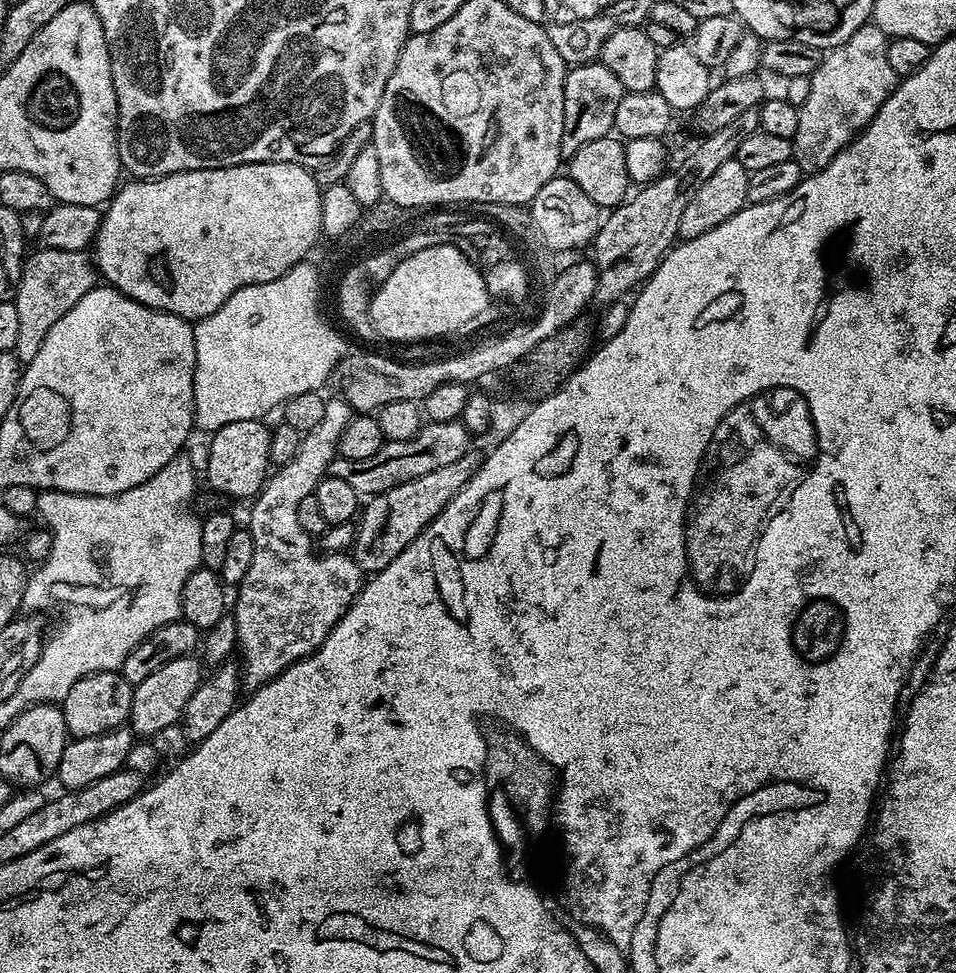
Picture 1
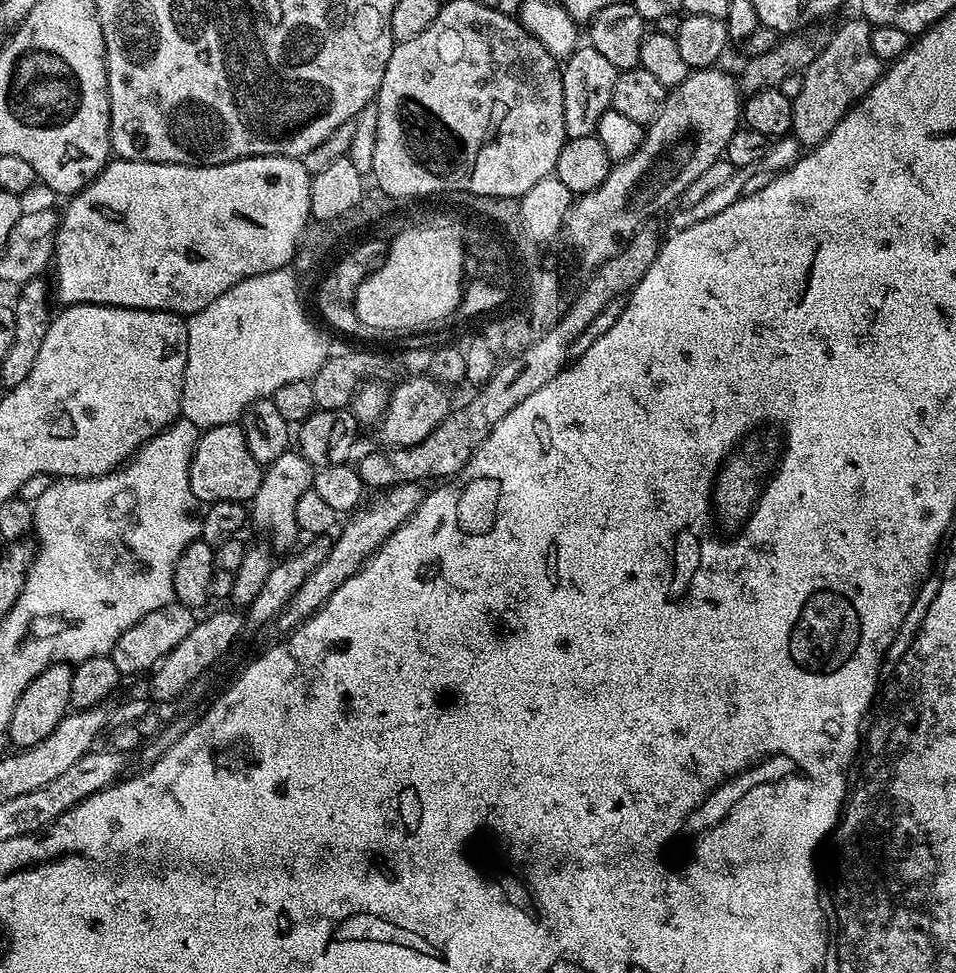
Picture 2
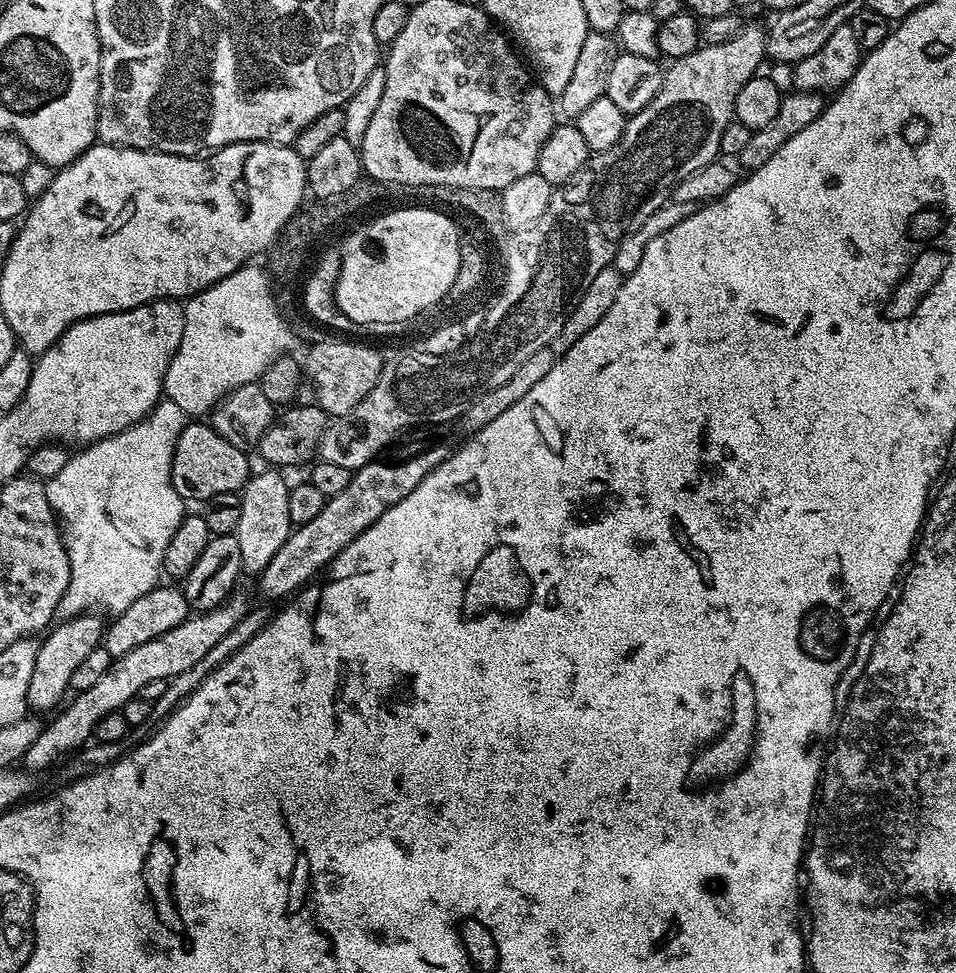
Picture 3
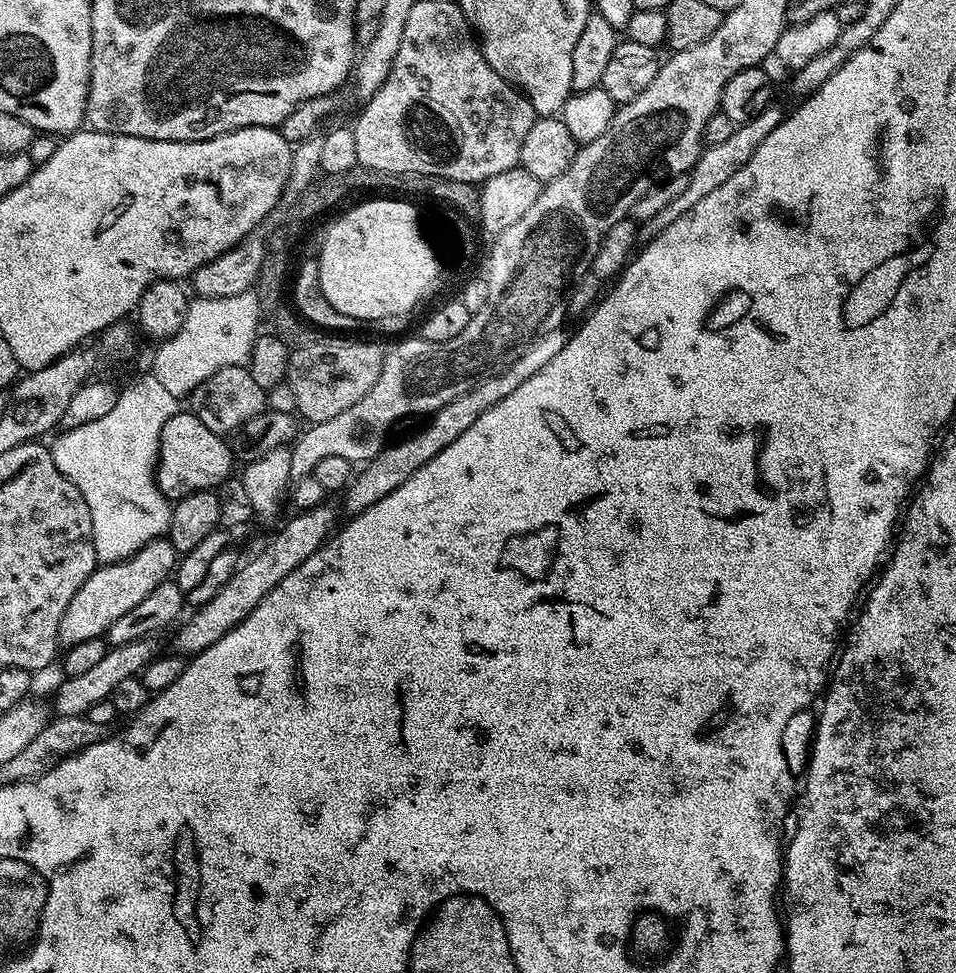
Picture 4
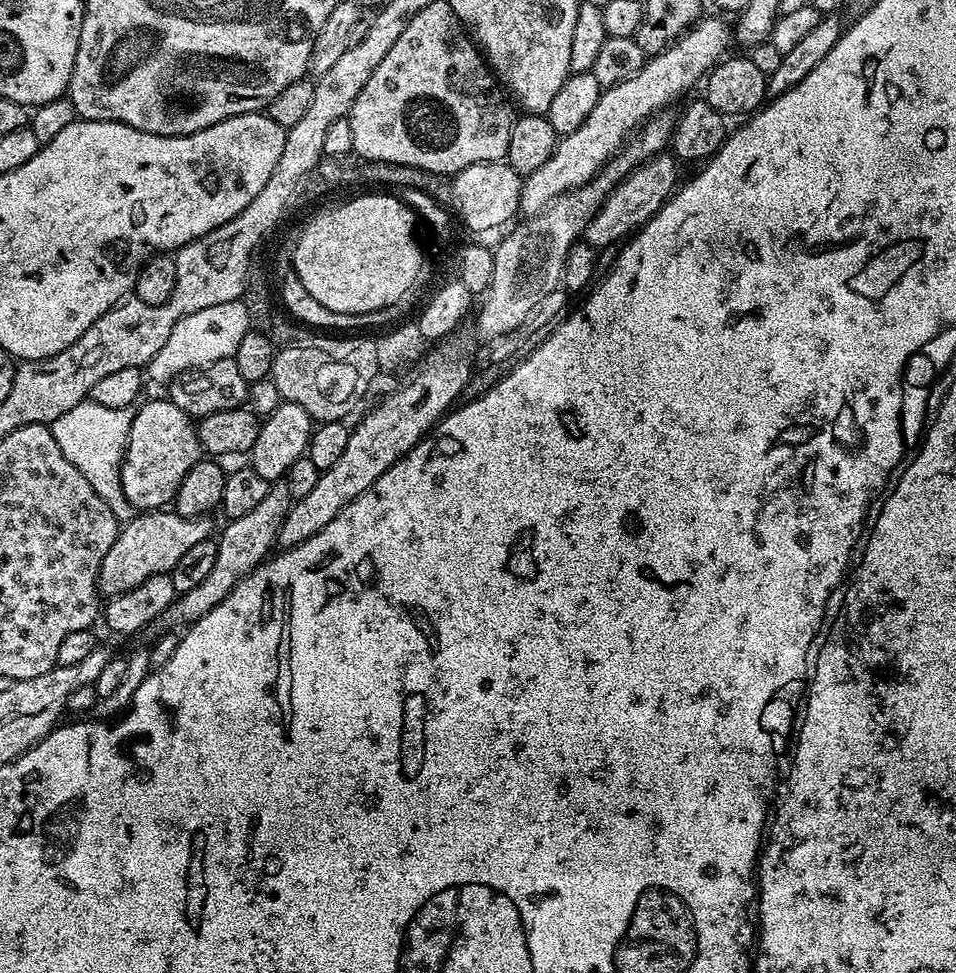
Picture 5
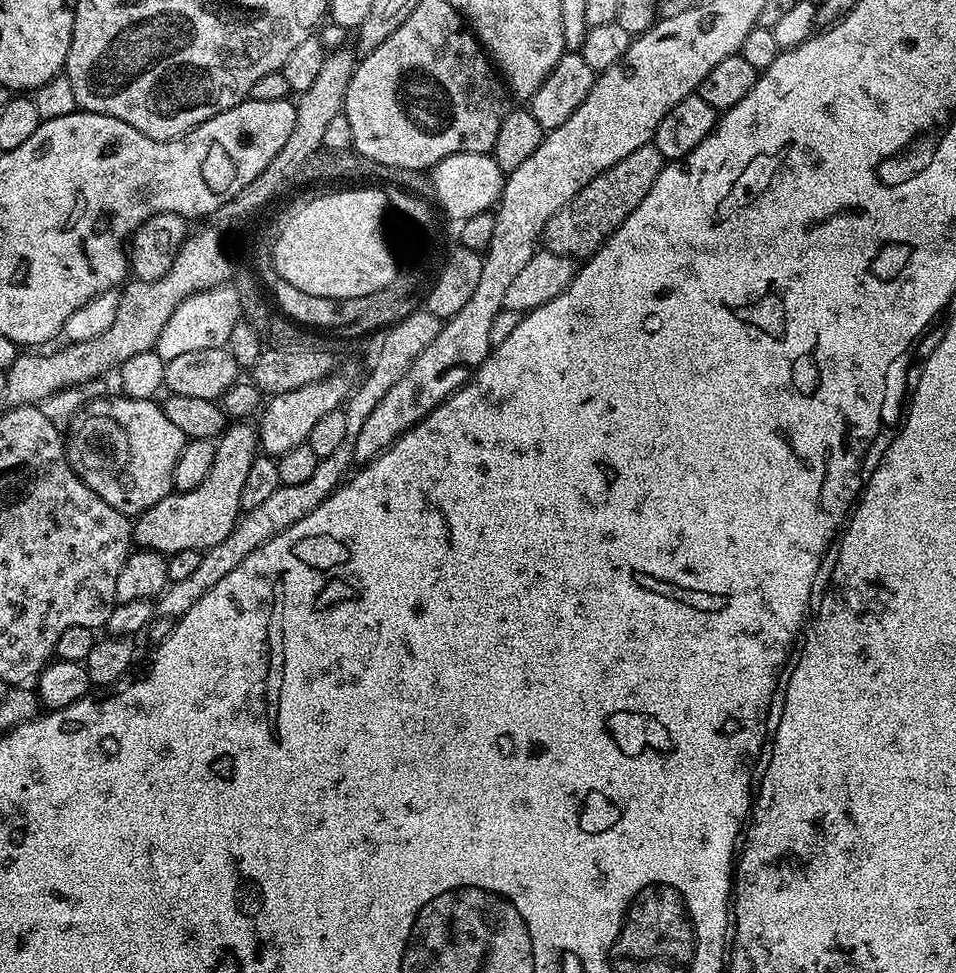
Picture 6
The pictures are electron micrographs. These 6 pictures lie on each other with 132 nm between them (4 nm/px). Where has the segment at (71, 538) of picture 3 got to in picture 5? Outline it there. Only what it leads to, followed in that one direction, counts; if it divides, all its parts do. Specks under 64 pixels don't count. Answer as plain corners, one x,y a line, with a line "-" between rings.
91,399
83,400
74,410
66,410
62,418
50,425
54,434
54,442
58,442
58,450
82,470
82,478
94,486
94,490
110,506
117,521
127,522
132,519
134,509
130,501
122,494
120,481
120,463
124,461
124,451
128,445
130,428
112,428
112,416
104,412
106,406
98,405

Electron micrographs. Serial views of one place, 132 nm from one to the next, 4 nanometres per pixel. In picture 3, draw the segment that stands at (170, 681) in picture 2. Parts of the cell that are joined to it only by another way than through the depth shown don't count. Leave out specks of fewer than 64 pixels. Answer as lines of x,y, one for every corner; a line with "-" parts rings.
436,444
401,464
373,462
355,469
346,490
327,497
322,511
311,522
293,527
286,543
278,549
278,554
270,558
270,566
259,573
261,594
268,600
283,601
299,593
301,588
315,581
333,558
342,554
342,550
346,550
346,546
358,538
358,534
374,526
374,522
378,522
378,518
382,518
390,506
398,506
398,502
402,502
402,498
406,498
406,494
410,494
410,490
414,490
414,486
418,486
418,482
422,482
422,478
426,478
426,474
433,472
449,455
450,448

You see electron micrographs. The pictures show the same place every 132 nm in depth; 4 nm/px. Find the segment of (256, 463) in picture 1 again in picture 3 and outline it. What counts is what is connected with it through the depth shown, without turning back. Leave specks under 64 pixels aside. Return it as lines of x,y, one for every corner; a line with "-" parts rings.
189,422
178,438
172,459
172,485
186,502
200,500
206,502
214,494
240,492
250,479
248,472
249,453
230,446
222,434
212,429
208,422

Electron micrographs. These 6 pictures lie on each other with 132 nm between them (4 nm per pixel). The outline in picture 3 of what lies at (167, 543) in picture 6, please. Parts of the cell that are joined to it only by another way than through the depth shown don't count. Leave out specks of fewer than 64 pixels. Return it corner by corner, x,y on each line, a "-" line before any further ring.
85,614
61,619
61,624
57,623
43,637
45,640
39,641
34,658
34,674
30,674
30,686
26,690
26,704
33,713
41,714
51,708
56,710
65,703
64,695
69,695
70,677
74,675
74,670
90,655
90,650
101,647
106,624
99,618
96,614

